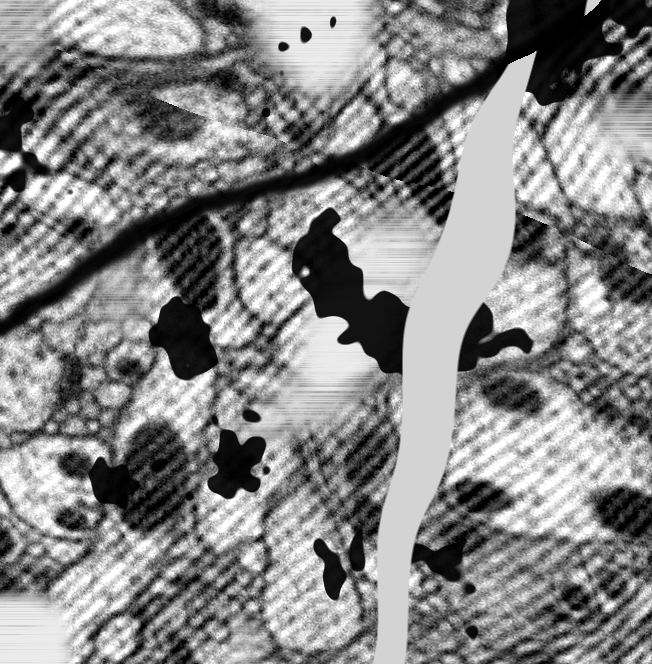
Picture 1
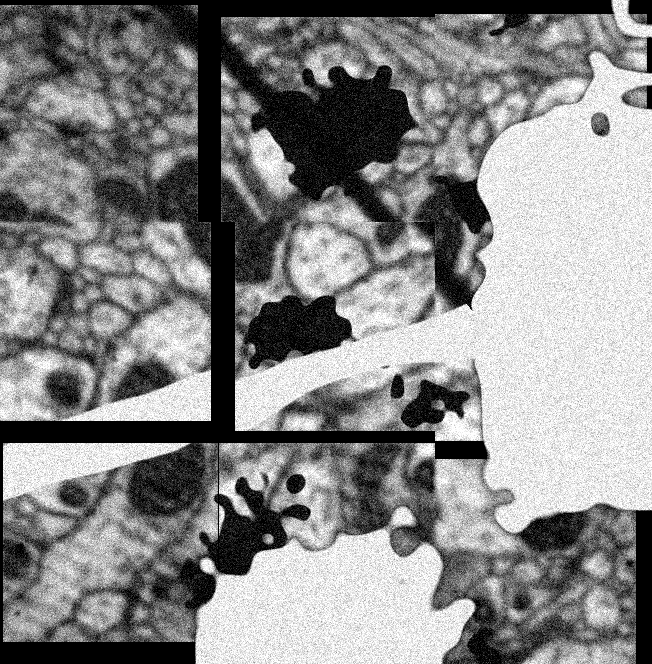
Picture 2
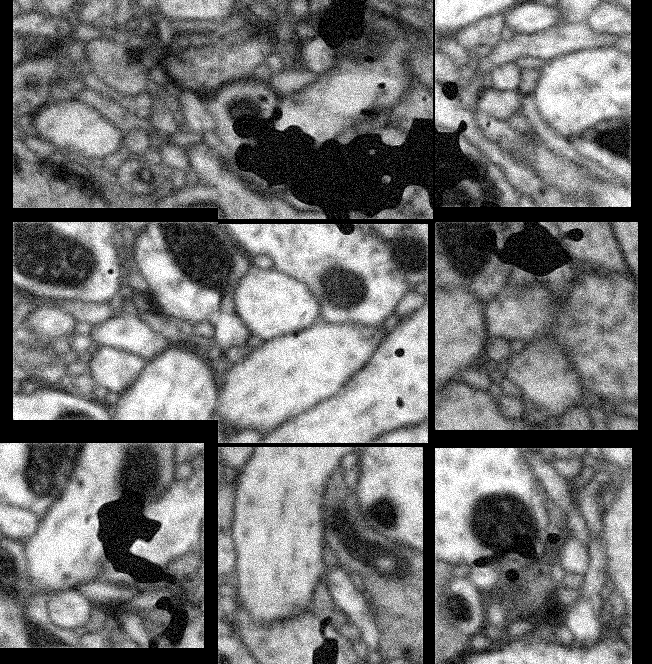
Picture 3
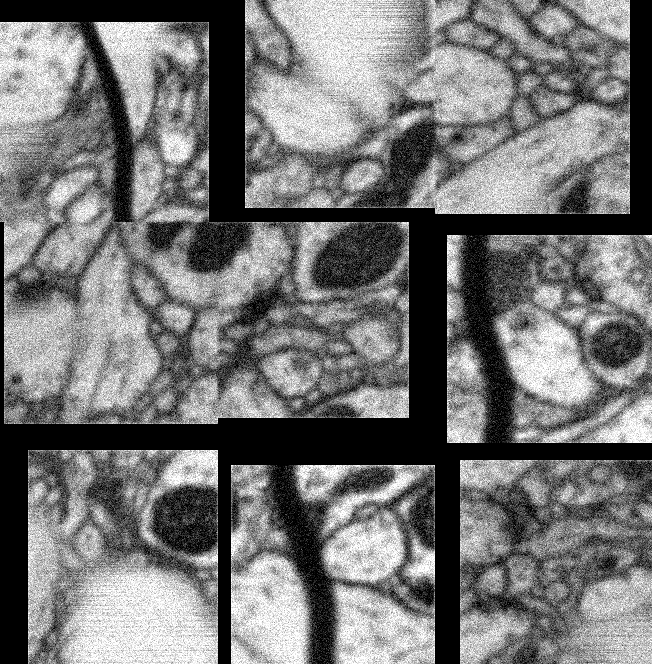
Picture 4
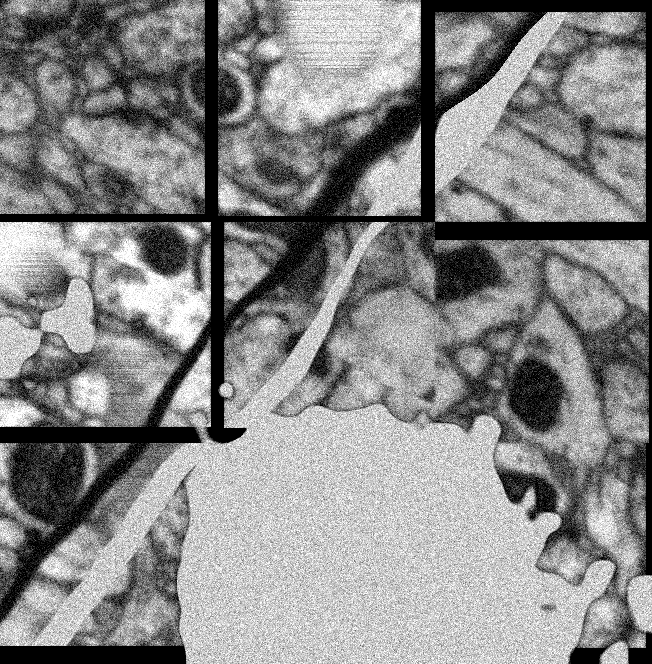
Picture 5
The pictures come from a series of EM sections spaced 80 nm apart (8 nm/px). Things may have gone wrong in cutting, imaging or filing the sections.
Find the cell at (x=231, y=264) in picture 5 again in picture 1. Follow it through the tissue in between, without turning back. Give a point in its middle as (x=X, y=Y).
(x=271, y=283)

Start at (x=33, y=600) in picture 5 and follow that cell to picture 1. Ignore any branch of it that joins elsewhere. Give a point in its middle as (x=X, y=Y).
(x=118, y=637)

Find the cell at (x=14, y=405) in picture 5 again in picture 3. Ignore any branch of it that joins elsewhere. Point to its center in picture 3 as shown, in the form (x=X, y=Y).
(x=25, y=447)

